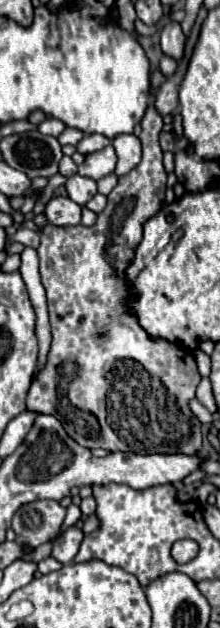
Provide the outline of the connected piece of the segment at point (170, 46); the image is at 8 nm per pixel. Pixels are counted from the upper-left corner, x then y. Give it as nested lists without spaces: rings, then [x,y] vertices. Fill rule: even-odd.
[[[177,21],[165,23],[165,27],[161,31],[161,49],[165,55],[169,55],[173,59],[179,59],[183,55],[185,35],[183,35],[181,25]]]

